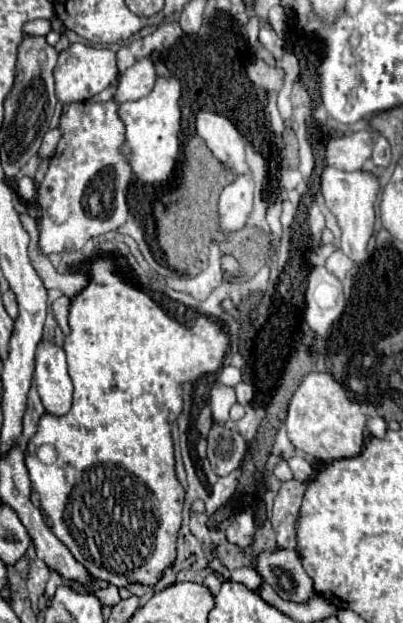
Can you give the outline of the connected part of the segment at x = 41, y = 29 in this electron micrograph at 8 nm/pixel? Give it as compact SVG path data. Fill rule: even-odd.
M41 19L41 21L29 21L25 27L25 33L31 33L31 35L47 35L51 31L51 21L49 19Z

